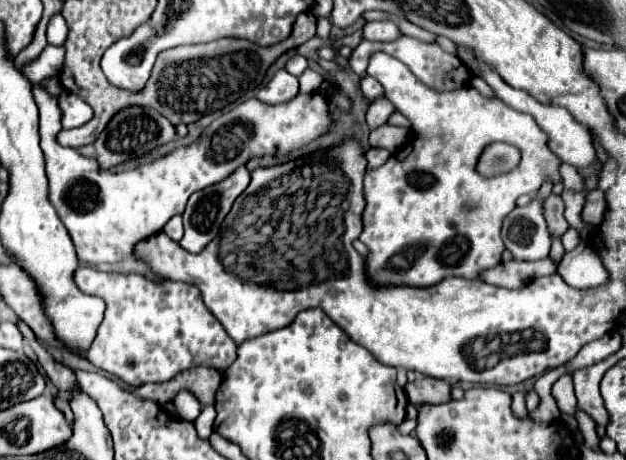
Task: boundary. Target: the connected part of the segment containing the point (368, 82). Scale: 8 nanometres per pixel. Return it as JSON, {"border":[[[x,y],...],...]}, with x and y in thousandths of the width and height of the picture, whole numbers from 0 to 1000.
{"border":[[[586,163],[577,172],[575,189],[580,204],[591,217],[596,220],[612,209],[613,198],[609,183],[596,167]]]}

